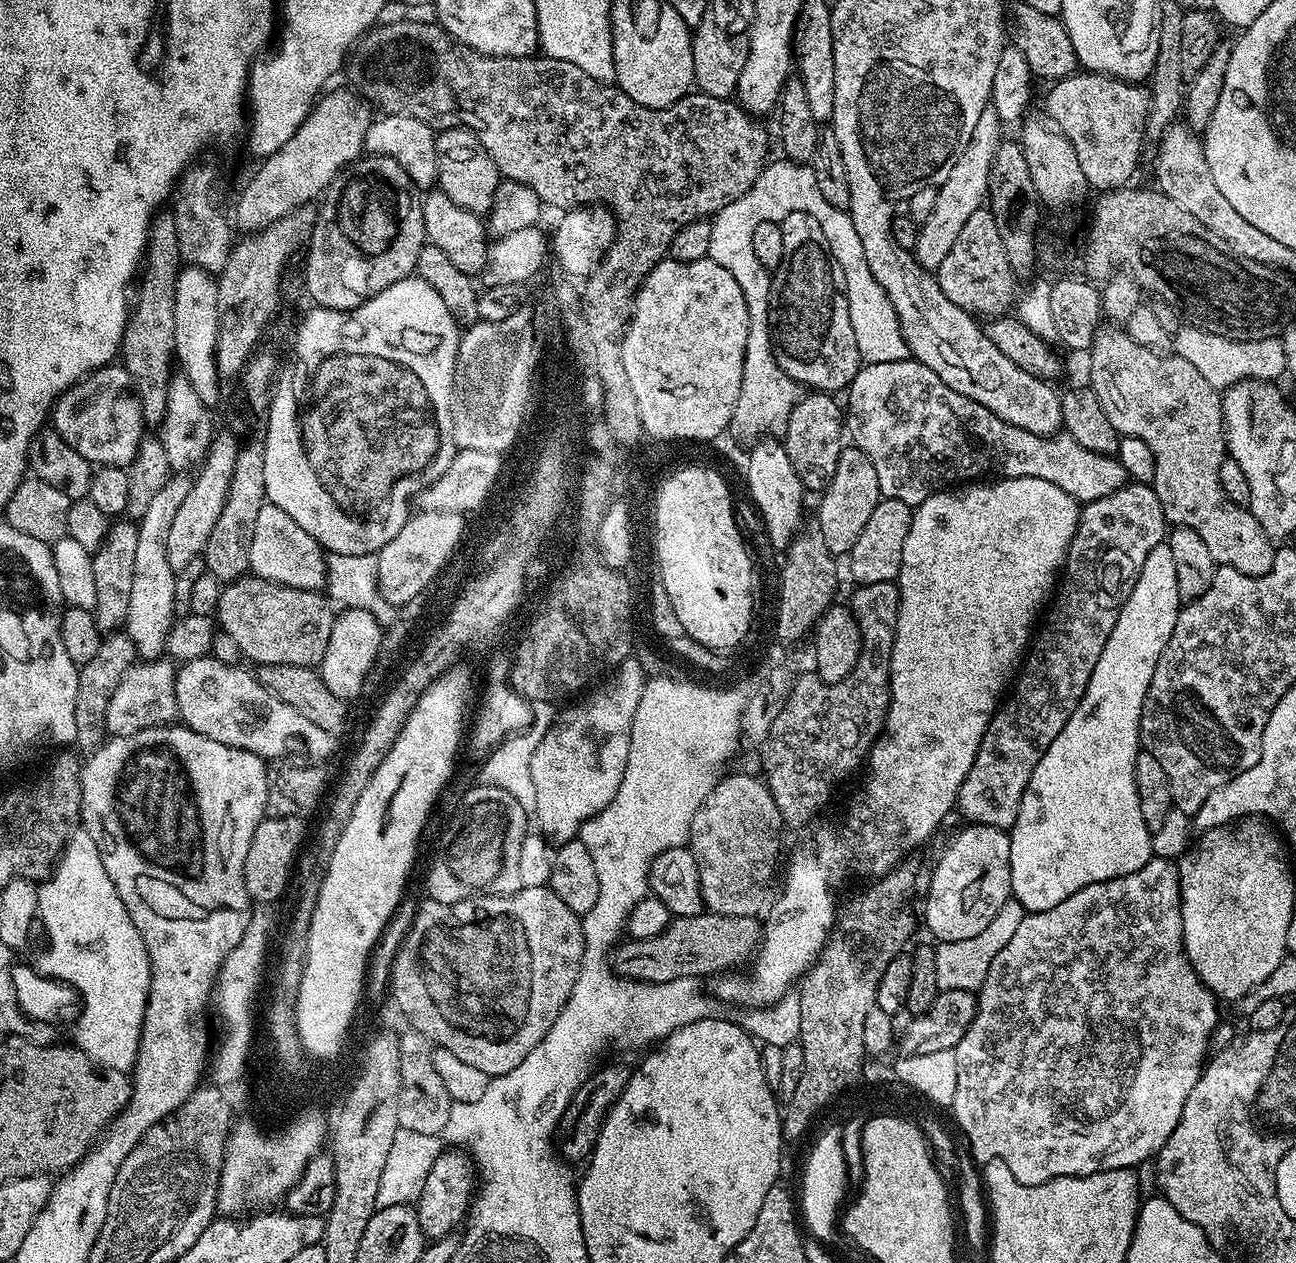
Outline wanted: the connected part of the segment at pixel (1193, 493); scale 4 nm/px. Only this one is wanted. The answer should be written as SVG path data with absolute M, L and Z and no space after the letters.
M1101 326L1096 329L1096 337L1090 349L1092 365L1088 368L1088 376L1092 379L1091 390L1098 402L1102 402L1102 410L1106 410L1110 426L1114 426L1120 436L1142 438L1142 442L1150 446L1156 467L1151 485L1158 494L1165 521L1169 525L1183 526L1198 533L1202 542L1206 542L1217 565L1233 568L1247 576L1266 574L1276 553L1273 541L1252 517L1251 511L1245 505L1236 504L1226 494L1226 490L1222 490L1220 467L1226 459L1226 445L1221 393L1210 386L1210 382L1206 382L1206 378L1202 378L1202 374L1198 374L1198 369L1191 362L1186 362L1186 358L1163 354L1155 347L1135 341L1123 327Z

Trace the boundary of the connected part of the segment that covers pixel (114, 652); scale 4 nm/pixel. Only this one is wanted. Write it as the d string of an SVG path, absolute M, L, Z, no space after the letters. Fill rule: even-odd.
M117 630L105 635L98 646L98 654L90 658L90 662L79 665L78 698L74 702L74 726L76 727L75 743L91 754L106 739L106 706L110 706L110 698L114 690L118 690L118 682L128 673L128 669L137 663L136 647L129 638L127 631Z

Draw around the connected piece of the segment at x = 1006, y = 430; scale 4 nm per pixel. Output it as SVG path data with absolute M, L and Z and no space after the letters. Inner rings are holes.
M907 358L896 362L878 362L877 364L865 363L858 370L858 374L854 374L854 378L848 383L846 395L848 395L848 404L846 400L847 439L858 450L862 450L862 454L866 454L866 458L870 458L870 463L873 464L875 472L878 473L881 497L885 500L897 500L915 506L926 502L926 498L930 498L936 492L945 491L949 487L948 480L956 480L952 482L972 482L983 477L980 475L988 471L997 472L995 475L1000 478L1042 478L1046 482L1054 482L1054 486L1062 486L1062 490L1066 490L1066 494L1073 496L1081 505L1094 502L1098 498L1106 498L1106 494L1114 494L1114 490L1118 490L1124 484L1129 483L1122 462L1117 460L1115 456L1094 454L1090 450L1086 450L1086 446L1078 446L1078 442L1074 442L1074 438L1067 434L1054 436L1030 434L1030 430L1024 430L1002 418L998 418L990 410L986 410L986 406L966 398L966 394L958 394L958 390L950 390L950 386L946 386L946 382L942 382L942 378L938 378L938 374L934 374L934 370L930 370L924 364L919 364L915 358Z

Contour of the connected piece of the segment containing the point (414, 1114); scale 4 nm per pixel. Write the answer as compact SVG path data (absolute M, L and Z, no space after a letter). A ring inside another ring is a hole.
M415 1030L399 1033L401 1054L401 1082L398 1094L398 1122L401 1128L414 1134L430 1134L438 1136L448 1126L450 1110L454 1101L446 1094L446 1086L442 1086L442 1078L438 1078L438 1070L434 1070L432 1061L431 1040Z

